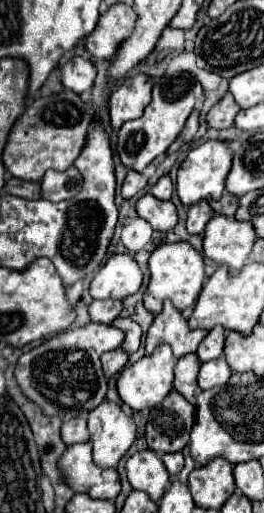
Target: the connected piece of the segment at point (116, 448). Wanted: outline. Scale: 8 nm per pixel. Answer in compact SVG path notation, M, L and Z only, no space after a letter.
M104 400L88 416L90 442L94 448L94 462L100 468L116 468L136 438L136 424L126 416L120 404Z

